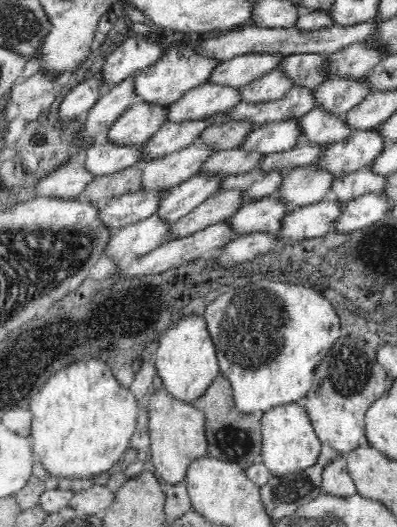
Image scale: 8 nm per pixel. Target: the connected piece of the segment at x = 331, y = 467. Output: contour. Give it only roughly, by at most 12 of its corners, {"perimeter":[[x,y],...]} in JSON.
{"perimeter":[[344,454],[324,465],[321,491],[337,496],[357,491]]}

